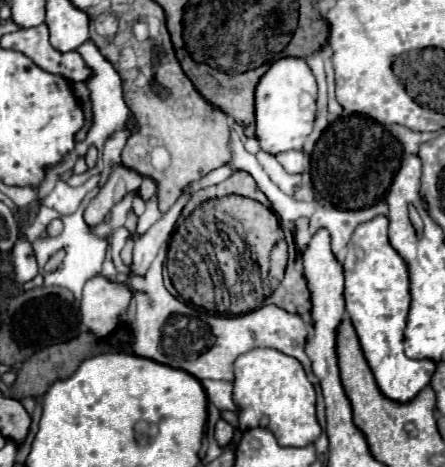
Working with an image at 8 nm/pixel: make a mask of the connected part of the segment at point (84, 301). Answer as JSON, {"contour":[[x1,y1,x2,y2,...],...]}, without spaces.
{"contour":[[95,275,89,279,83,287,83,297,81,297,81,315,83,315,83,325,89,333,93,333,97,339,109,337,123,321,123,313,129,309,133,289,129,283,119,283,107,275]]}

